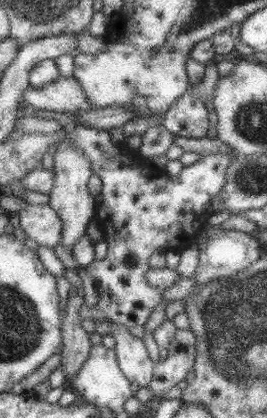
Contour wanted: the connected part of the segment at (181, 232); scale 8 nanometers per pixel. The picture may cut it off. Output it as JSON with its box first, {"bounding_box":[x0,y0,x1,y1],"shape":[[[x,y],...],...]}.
{"bounding_box":[72,125,234,329],"shape":[[[79,125],[72,130],[72,138],[89,159],[92,159],[94,174],[104,181],[101,193],[103,199],[95,219],[108,243],[108,254],[101,261],[95,261],[86,268],[87,273],[94,278],[93,282],[99,295],[97,307],[111,321],[137,329],[138,326],[147,325],[155,307],[164,301],[164,290],[153,287],[148,280],[151,255],[167,254],[172,250],[182,251],[197,243],[201,231],[206,228],[207,220],[214,213],[213,197],[220,197],[223,188],[227,186],[228,169],[234,159],[232,155],[224,153],[202,156],[194,164],[184,167],[179,179],[173,179],[139,150],[131,150],[123,144],[113,143],[109,130]]]}

